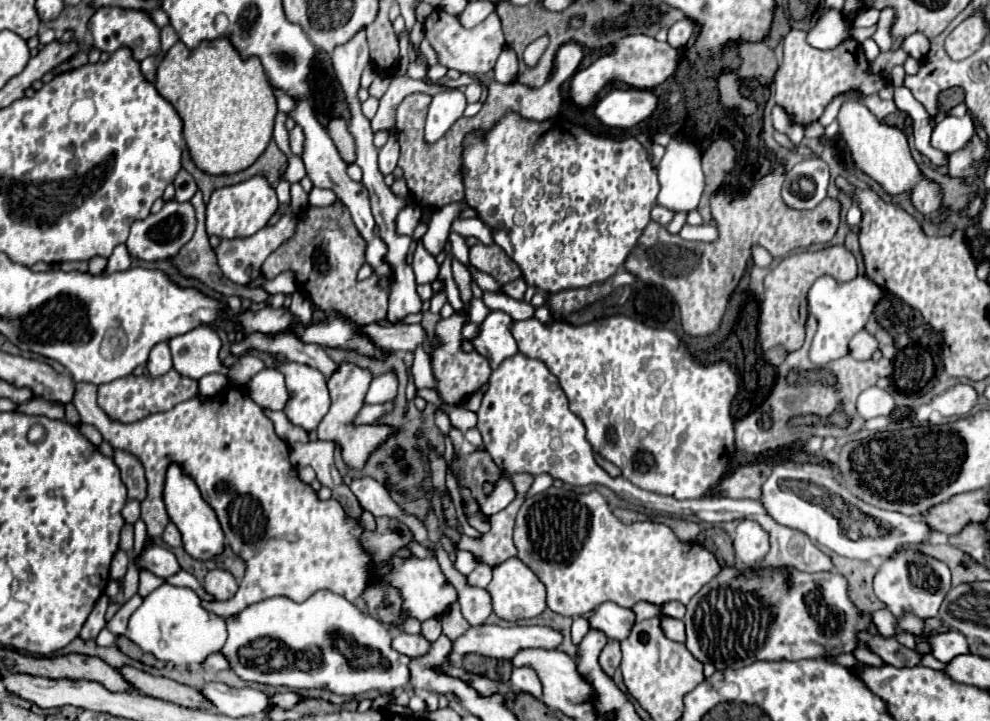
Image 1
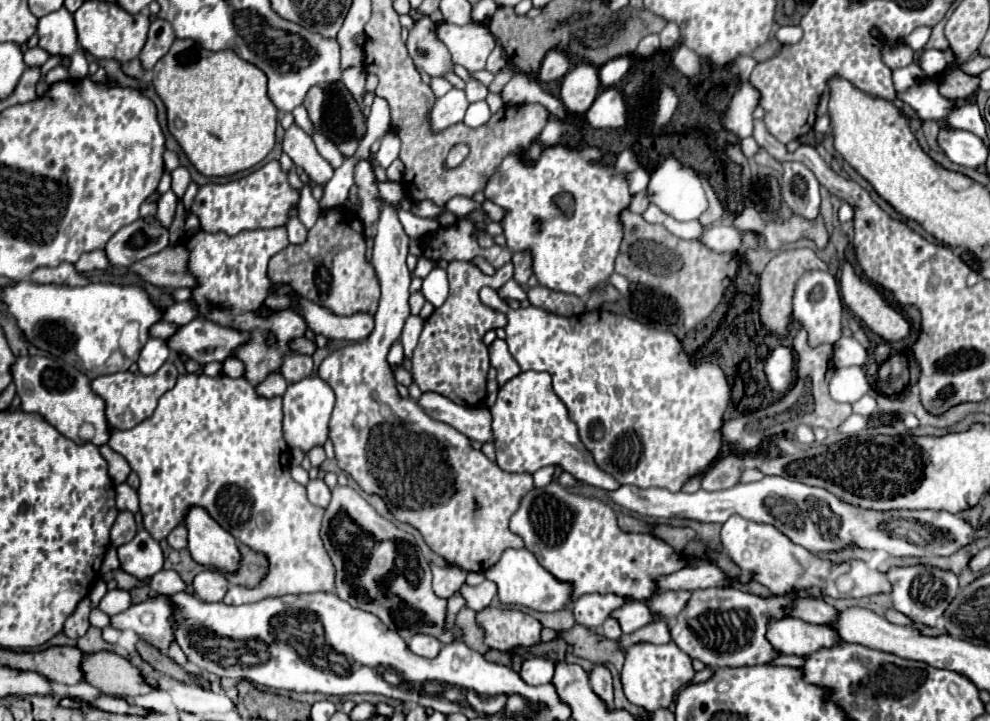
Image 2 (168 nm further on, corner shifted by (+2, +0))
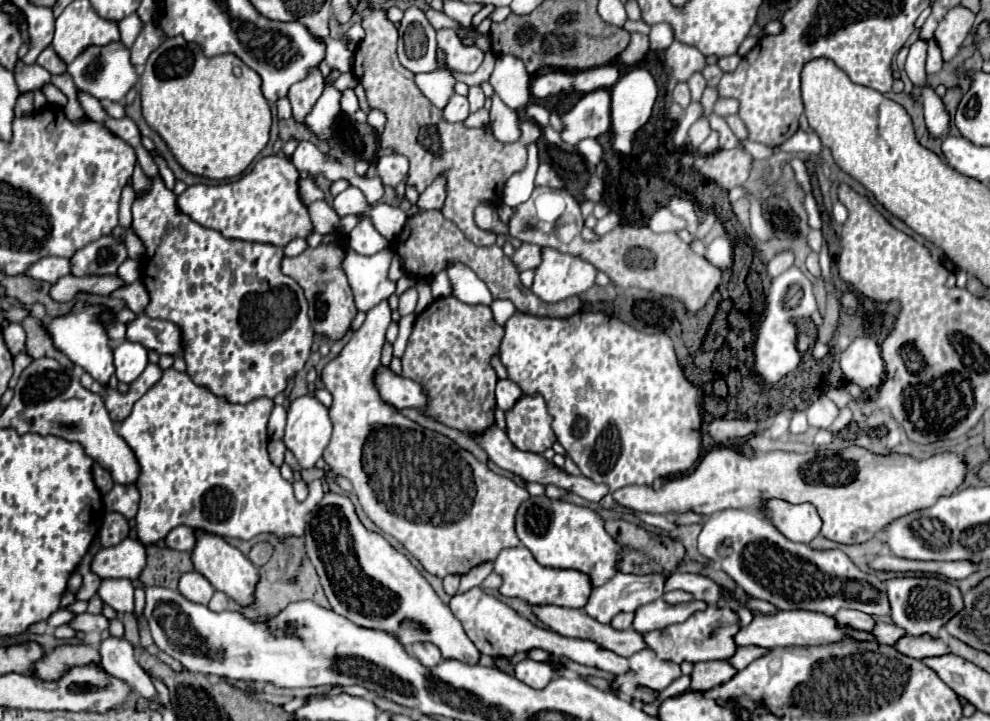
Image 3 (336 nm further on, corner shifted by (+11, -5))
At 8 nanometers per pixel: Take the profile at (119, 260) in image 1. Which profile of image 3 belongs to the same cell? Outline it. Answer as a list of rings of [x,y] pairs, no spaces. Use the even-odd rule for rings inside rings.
[[[48,256],[38,260],[34,266],[30,266],[26,270],[26,276],[38,280],[38,282],[50,282],[54,284],[58,278],[68,276],[72,272],[72,264],[68,258],[56,258],[56,256]]]

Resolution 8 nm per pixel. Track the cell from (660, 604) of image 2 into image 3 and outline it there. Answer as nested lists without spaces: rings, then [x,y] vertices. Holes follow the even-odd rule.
[[[672,590],[672,592],[664,594],[664,600],[668,604],[682,604],[682,602],[690,602],[692,596],[688,592],[684,592],[684,590]]]

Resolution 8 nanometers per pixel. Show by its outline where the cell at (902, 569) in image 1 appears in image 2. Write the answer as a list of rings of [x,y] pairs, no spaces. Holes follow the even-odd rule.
[[[915,565],[915,567],[893,567],[887,573],[891,585],[893,585],[893,607],[907,615],[911,621],[917,621],[919,625],[935,627],[937,619],[945,613],[947,605],[955,599],[959,591],[959,581],[951,571],[927,567],[927,565]]]

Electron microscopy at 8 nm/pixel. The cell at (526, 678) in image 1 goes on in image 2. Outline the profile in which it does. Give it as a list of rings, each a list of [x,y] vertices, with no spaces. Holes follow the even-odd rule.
[[[533,657],[533,659],[527,659],[523,661],[521,665],[521,679],[529,685],[545,685],[553,679],[553,673],[555,673],[555,663],[547,657]]]

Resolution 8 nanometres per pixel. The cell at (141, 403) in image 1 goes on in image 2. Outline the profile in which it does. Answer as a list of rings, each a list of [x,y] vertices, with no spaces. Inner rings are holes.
[[[165,361],[157,373],[153,375],[141,375],[141,373],[131,373],[131,371],[119,371],[113,375],[103,375],[103,377],[95,377],[91,381],[91,387],[97,395],[101,395],[107,403],[107,419],[115,429],[131,429],[137,423],[141,423],[143,419],[151,417],[159,397],[169,391],[175,381],[177,381],[177,367],[171,361]]]

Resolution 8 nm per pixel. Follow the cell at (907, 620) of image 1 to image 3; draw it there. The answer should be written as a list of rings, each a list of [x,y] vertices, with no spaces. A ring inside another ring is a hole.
[[[838,610],[836,612],[836,620],[842,626],[852,626],[856,630],[872,630],[872,626],[876,626],[876,620],[870,614],[864,614],[860,610]]]

